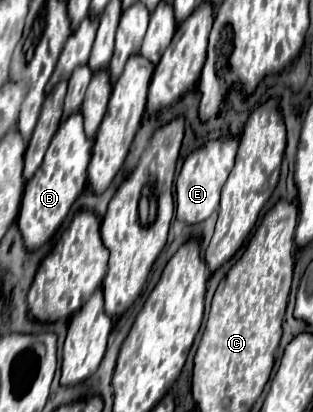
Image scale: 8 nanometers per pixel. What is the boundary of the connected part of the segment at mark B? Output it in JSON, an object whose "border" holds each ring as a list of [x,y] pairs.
{"border":[[[74,112],[60,124],[58,134],[54,134],[46,150],[46,158],[42,160],[42,166],[36,170],[34,178],[26,182],[26,190],[18,214],[18,228],[22,232],[28,250],[36,250],[46,240],[52,238],[52,234],[66,218],[72,202],[86,188],[86,176],[88,176],[86,168],[90,162],[90,150],[92,150],[92,140],[88,140],[84,134],[84,116],[80,112]]]}

